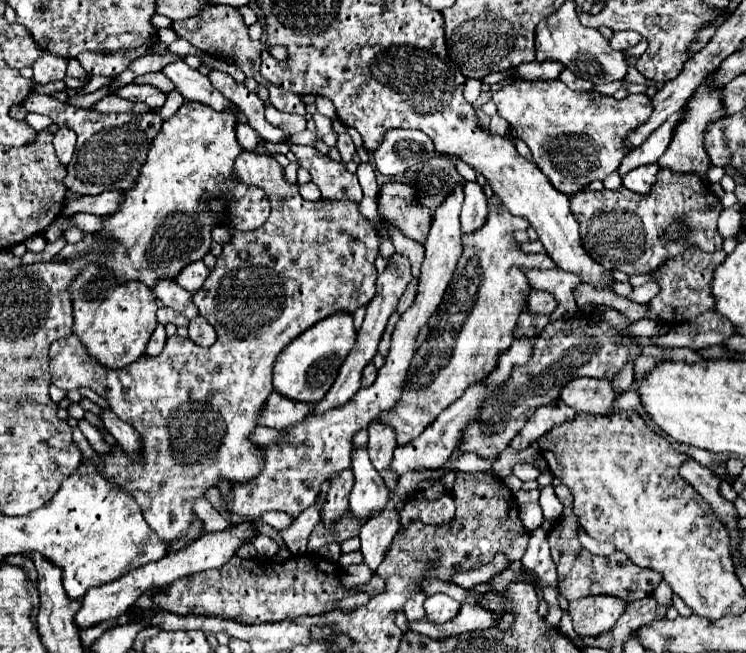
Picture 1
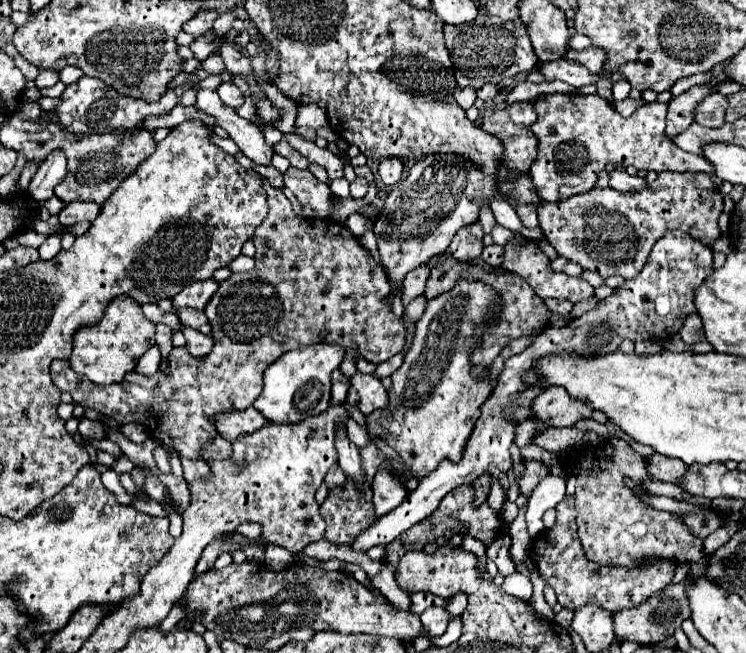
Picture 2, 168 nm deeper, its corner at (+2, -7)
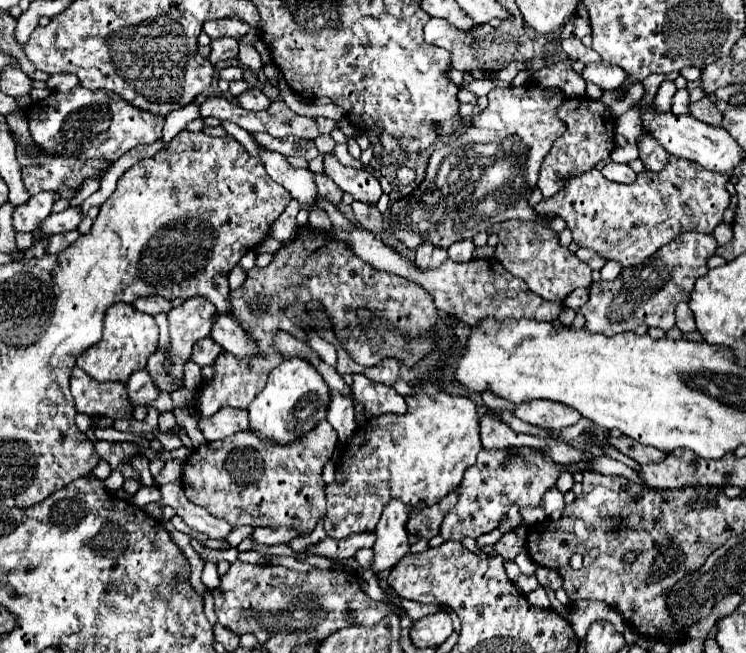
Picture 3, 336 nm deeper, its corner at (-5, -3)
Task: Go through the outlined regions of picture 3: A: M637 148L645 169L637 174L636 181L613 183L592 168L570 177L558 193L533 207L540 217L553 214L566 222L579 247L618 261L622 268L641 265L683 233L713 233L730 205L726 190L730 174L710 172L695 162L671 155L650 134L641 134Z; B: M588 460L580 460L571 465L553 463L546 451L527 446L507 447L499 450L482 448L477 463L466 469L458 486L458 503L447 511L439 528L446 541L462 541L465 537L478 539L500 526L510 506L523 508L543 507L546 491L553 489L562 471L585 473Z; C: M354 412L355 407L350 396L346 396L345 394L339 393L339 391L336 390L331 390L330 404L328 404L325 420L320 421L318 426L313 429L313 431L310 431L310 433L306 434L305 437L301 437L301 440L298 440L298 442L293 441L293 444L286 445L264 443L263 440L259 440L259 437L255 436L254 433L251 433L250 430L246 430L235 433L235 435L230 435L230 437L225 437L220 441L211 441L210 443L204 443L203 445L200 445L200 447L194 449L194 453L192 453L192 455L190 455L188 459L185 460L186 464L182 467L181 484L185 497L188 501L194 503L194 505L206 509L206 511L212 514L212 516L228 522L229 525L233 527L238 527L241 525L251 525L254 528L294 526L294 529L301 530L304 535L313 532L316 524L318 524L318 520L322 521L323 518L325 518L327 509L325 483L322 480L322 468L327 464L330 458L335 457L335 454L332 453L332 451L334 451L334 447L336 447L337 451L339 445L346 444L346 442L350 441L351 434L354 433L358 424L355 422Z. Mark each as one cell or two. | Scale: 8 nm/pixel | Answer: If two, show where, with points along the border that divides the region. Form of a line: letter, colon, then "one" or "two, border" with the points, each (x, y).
A: two, border (669, 154), (666, 164), (660, 170), (656, 171), (645, 168)
B: one
C: two, border (325, 419), (336, 433), (338, 445)

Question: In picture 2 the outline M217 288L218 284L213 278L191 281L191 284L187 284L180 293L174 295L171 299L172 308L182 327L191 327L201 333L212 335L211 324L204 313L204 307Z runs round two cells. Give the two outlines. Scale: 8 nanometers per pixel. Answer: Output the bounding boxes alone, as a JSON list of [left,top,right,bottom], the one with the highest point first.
[[171,278,218,311],[174,308,212,335]]

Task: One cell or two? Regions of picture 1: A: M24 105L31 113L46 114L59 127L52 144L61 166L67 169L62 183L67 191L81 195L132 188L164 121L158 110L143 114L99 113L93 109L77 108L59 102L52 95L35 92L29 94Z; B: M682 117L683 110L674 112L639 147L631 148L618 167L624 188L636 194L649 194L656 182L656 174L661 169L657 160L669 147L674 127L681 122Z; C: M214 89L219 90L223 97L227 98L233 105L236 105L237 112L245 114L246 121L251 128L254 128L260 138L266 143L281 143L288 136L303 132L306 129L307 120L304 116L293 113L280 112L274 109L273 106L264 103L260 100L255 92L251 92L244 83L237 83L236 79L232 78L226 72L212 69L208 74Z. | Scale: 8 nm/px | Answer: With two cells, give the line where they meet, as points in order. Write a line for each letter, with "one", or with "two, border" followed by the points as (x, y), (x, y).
A: two, border (59, 128), (68, 127), (76, 135), (71, 160), (66, 167)
B: two, border (656, 163), (649, 162), (638, 165), (621, 176)
C: two, border (267, 104), (263, 111), (264, 117), (286, 136)

